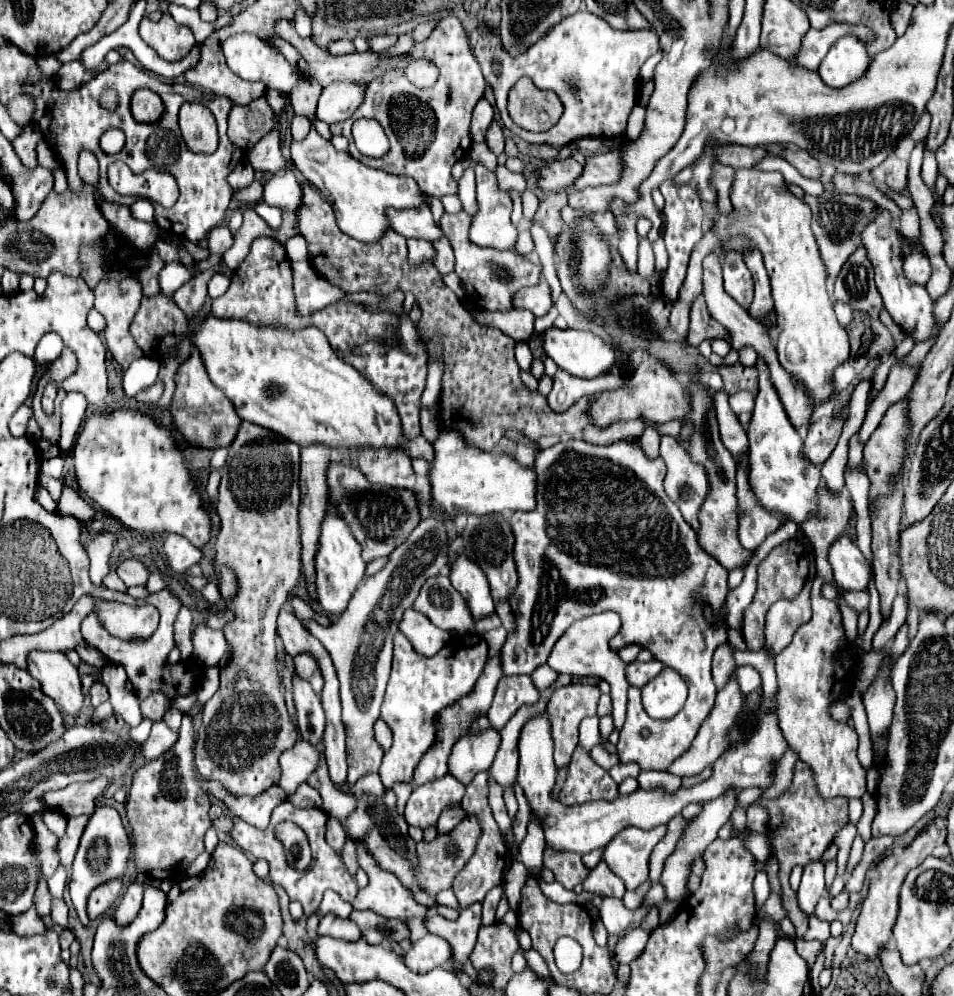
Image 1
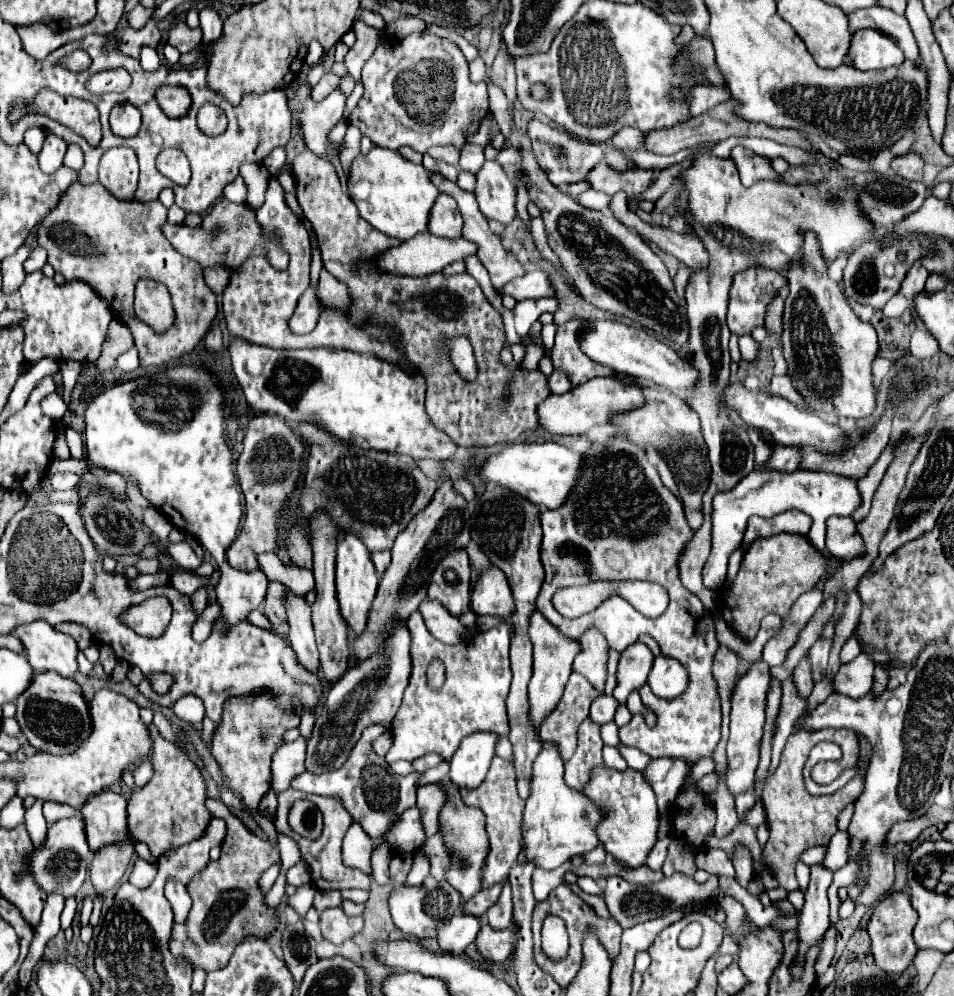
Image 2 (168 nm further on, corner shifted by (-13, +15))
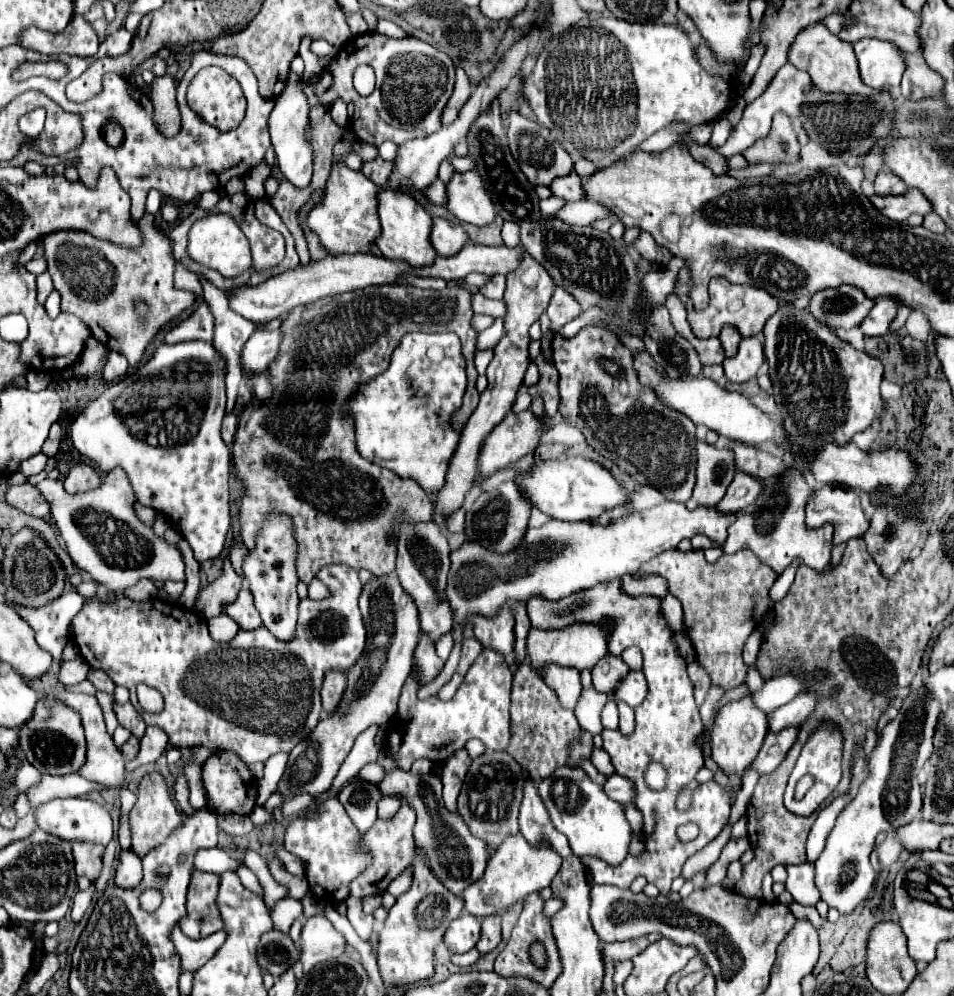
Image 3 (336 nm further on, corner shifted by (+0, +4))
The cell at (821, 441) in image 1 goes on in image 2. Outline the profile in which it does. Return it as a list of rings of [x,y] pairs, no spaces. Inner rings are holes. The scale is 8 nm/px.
[[[775,448],[769,460],[757,468],[767,468],[767,470],[777,470],[777,472],[793,472],[799,466],[801,450],[797,448]]]

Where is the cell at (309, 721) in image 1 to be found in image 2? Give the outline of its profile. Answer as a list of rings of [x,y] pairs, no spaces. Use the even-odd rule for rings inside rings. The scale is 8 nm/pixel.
[[[287,592],[285,596],[287,608],[287,634],[293,650],[297,652],[303,666],[311,672],[319,672],[319,652],[315,646],[313,624],[311,624],[311,604],[305,596],[297,596],[295,592]]]

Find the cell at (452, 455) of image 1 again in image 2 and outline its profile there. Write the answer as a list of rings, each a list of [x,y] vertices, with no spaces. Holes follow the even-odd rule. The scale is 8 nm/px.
[[[513,442],[503,446],[497,456],[489,458],[489,462],[483,466],[481,478],[487,482],[499,482],[501,486],[519,492],[535,506],[555,510],[563,506],[563,500],[567,500],[571,488],[575,488],[579,482],[579,476],[583,474],[583,462],[583,454],[555,442]]]

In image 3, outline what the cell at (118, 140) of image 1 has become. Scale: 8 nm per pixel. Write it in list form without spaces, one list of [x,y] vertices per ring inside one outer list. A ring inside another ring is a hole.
[[[110,123],[104,131],[104,141],[110,145],[110,147],[118,147],[118,143],[124,141],[124,131],[118,123]]]

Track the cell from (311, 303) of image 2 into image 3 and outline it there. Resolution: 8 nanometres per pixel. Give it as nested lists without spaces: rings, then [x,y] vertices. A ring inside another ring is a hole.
[[[256,331],[242,349],[242,365],[244,365],[244,383],[250,371],[266,371],[266,367],[278,355],[282,343],[282,331]]]

